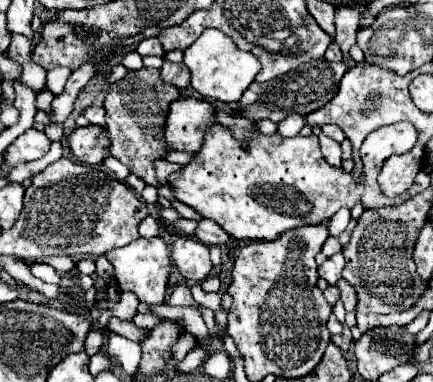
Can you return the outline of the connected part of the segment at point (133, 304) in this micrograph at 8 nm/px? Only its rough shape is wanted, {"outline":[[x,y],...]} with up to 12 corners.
{"outline":[[121,293],[113,309],[101,311],[99,329],[113,315],[131,321],[139,307],[137,295]]}

